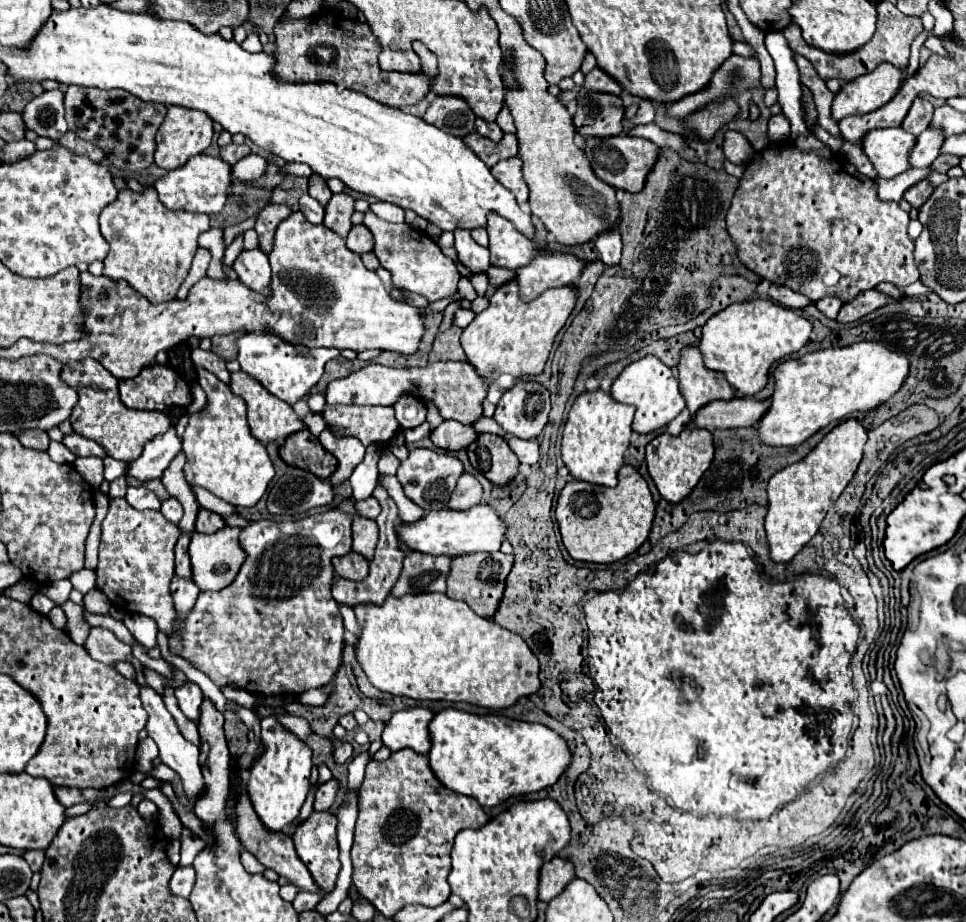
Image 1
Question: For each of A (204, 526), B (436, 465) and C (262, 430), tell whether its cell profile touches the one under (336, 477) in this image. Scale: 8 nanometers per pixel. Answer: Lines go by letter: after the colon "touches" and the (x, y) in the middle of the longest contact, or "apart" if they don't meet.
A: apart
B: apart
C: apart

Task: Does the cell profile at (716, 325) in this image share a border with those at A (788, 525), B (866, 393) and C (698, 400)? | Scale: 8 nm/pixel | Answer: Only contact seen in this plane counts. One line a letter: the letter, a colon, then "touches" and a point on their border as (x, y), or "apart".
A: apart
B: touches (776, 365)
C: touches (713, 370)

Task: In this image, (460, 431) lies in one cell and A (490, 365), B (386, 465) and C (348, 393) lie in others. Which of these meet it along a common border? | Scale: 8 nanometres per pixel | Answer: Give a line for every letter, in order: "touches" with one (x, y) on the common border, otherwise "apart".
A: apart
B: apart
C: touches (458, 422)

